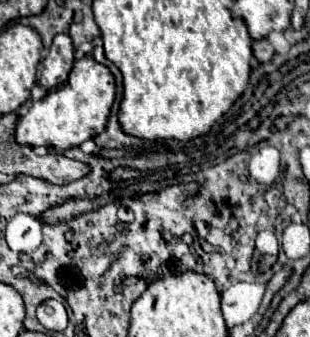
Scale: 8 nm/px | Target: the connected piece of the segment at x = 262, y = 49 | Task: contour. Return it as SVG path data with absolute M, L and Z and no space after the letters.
M259 38L259 40L253 42L253 54L255 54L255 58L257 58L259 62L269 62L271 56L275 54L275 50L273 50L273 46L269 44L267 38Z

